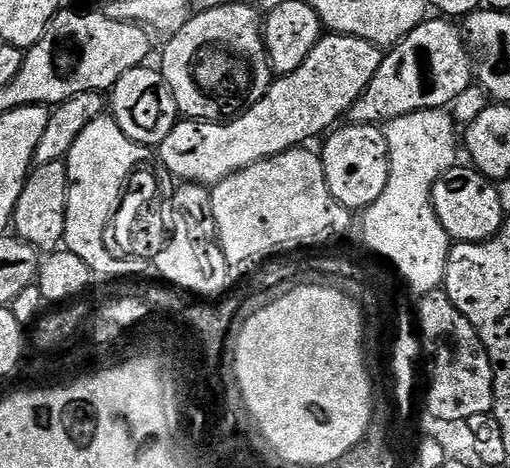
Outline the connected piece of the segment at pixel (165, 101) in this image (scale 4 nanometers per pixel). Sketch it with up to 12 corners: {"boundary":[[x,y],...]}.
{"boundary":[[124,72],[108,102],[133,142],[157,148],[180,121],[166,79]]}

